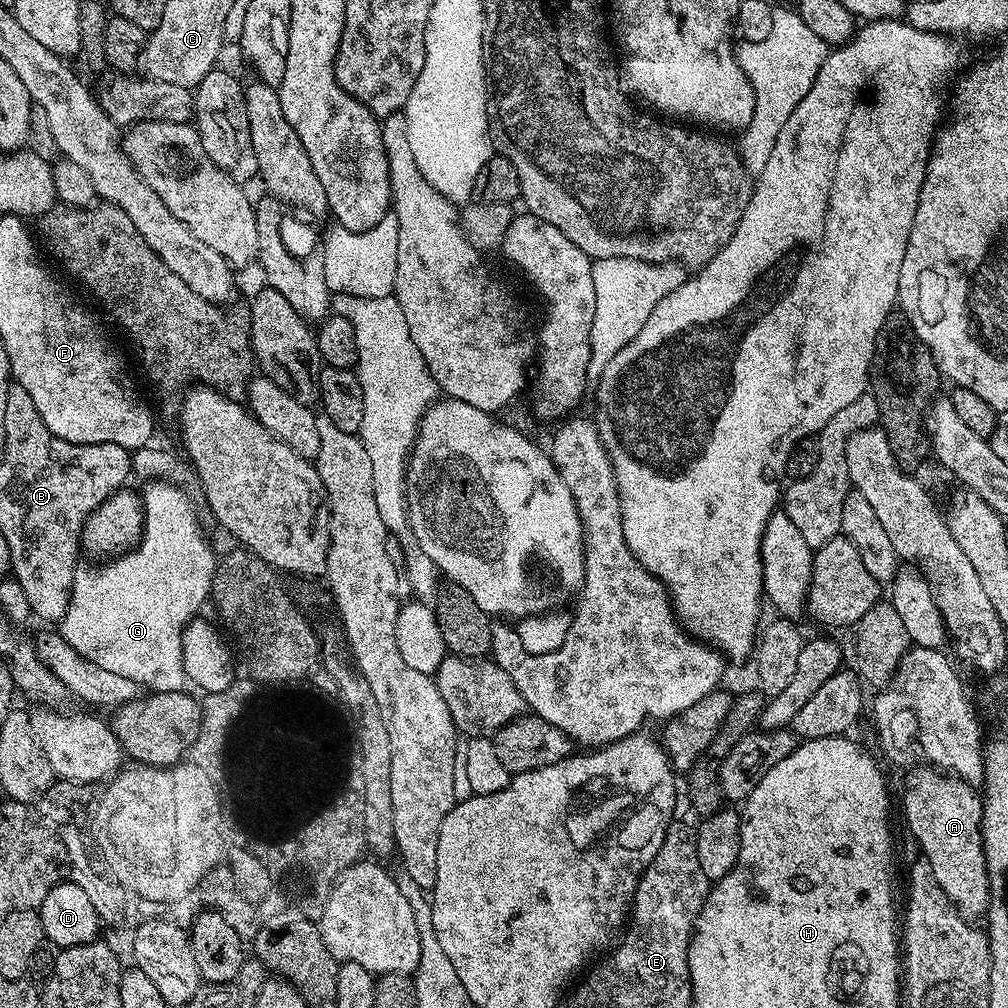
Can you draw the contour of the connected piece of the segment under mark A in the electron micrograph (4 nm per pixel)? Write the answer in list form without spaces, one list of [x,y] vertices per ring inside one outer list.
[[[913,767],[909,771],[913,772],[909,774],[908,781],[904,784],[904,820],[908,823],[908,832],[916,839],[916,844],[920,847],[919,855],[928,861],[938,886],[942,886],[950,902],[960,911],[960,915],[969,922],[979,921],[979,916],[981,919],[987,913],[990,894],[984,857],[984,839],[980,829],[984,813],[981,793],[973,785],[967,784],[965,780],[949,778],[937,771],[935,767],[920,767]]]

